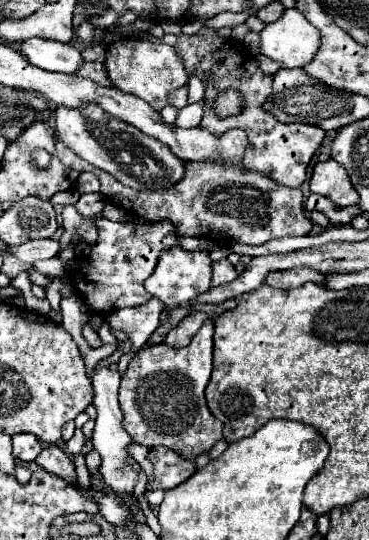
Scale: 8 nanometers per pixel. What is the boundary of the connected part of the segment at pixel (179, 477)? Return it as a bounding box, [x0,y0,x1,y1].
[149,447,197,491]

